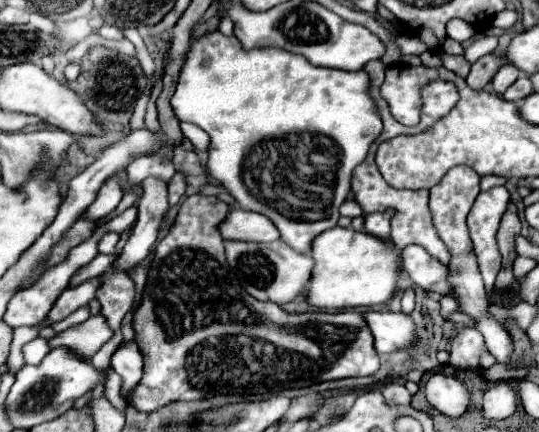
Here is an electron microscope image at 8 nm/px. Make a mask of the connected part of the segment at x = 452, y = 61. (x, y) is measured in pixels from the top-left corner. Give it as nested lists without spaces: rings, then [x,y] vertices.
[[[443,56],[443,66],[447,68],[447,70],[451,70],[451,72],[455,72],[457,76],[461,76],[461,78],[467,78],[467,74],[469,74],[469,62],[463,58],[463,56]]]

